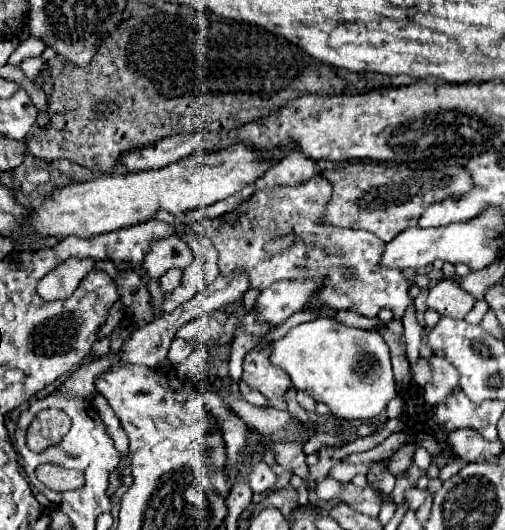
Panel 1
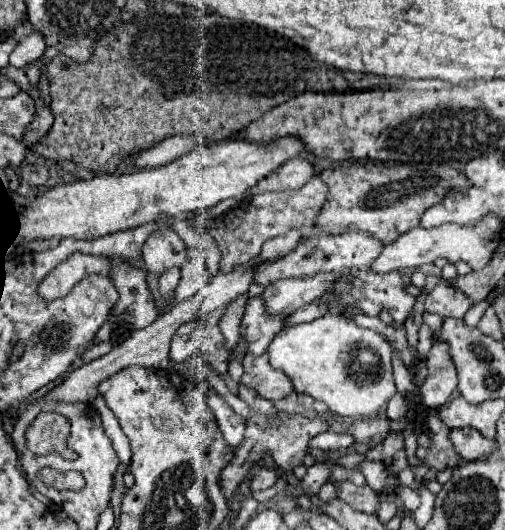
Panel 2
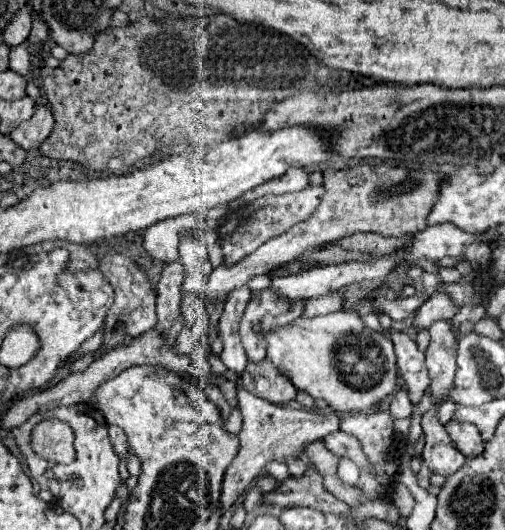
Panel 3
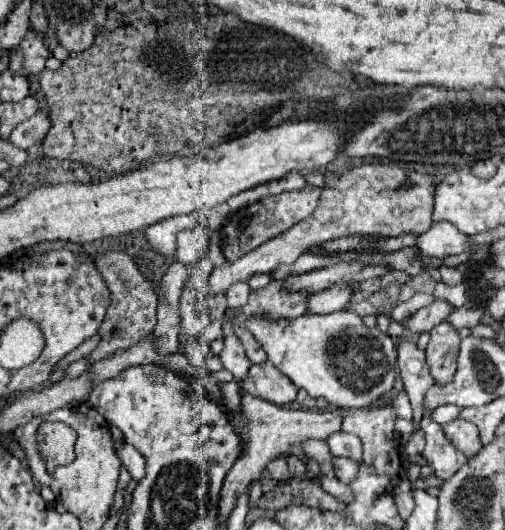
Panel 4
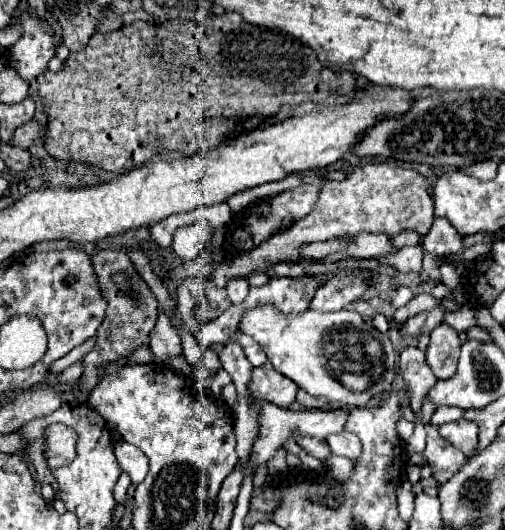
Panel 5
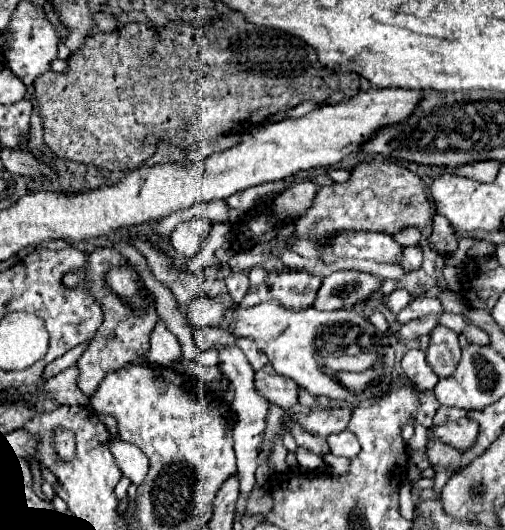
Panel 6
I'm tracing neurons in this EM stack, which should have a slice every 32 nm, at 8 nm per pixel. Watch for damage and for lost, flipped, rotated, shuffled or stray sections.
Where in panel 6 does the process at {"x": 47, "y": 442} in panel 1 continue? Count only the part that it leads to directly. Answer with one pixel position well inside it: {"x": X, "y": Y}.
{"x": 64, "y": 440}

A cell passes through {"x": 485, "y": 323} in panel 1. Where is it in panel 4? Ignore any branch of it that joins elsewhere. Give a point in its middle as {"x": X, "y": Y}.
{"x": 485, "y": 331}

